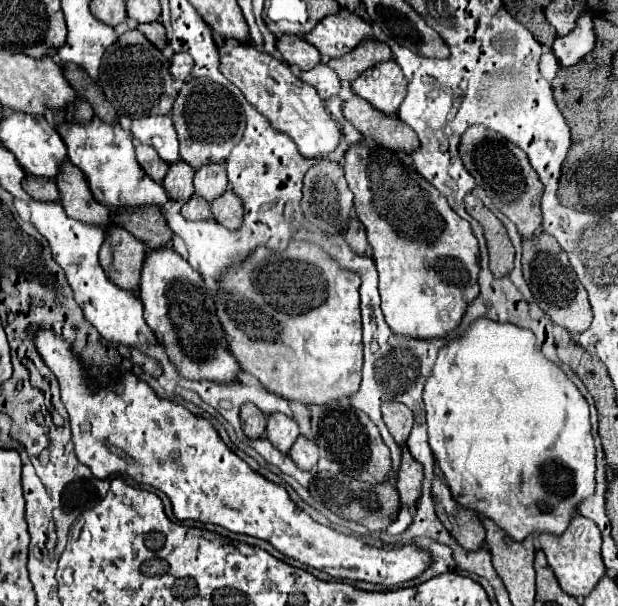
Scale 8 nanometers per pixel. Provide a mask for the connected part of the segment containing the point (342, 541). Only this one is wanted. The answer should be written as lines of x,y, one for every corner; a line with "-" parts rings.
40,330
34,342
42,360
60,382
62,402
70,414
76,456
96,478
104,480
110,474
126,474
136,484
162,490
170,498
178,520
218,524
230,532
266,540
284,556
336,578
394,586
416,578
428,568
430,558
426,550
418,550
416,546
380,550
314,522
290,500
282,486
266,480
238,458
208,420
190,414
170,400
158,398
132,372
126,372
110,388
94,392
84,386
80,364
72,356
68,342
52,330

